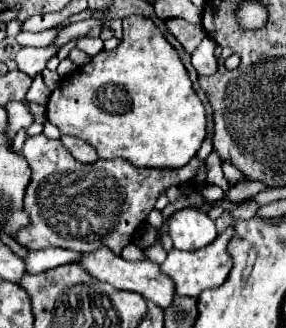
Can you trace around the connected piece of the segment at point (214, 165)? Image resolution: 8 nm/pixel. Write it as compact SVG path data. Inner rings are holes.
M212 151L205 160L207 169L207 183L218 185L223 189L224 194L229 190L228 181L222 171L222 161L215 151Z

